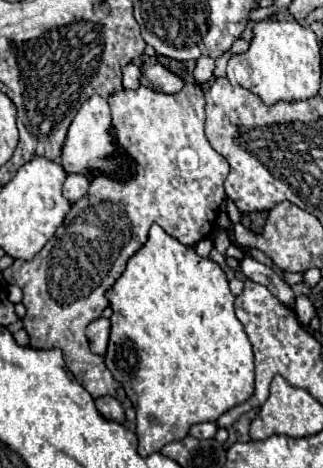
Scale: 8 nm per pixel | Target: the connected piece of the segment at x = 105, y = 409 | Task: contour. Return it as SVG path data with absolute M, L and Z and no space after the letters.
M100 397L100 399L96 399L96 407L98 407L98 411L100 411L100 415L104 419L110 419L110 421L116 421L116 423L124 423L126 421L124 409L114 397Z

